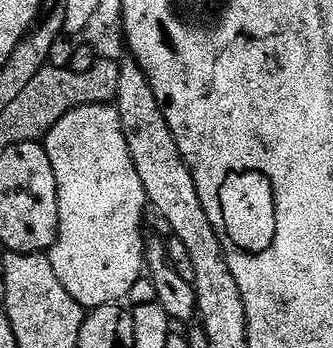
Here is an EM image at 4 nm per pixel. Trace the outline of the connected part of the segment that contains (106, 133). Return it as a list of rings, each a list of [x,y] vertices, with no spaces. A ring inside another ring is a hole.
[[[115,104],[80,105],[62,115],[42,144],[50,155],[54,179],[58,183],[58,231],[56,242],[46,256],[58,283],[85,309],[91,311],[103,305],[123,302],[124,296],[146,273],[146,236],[144,237],[144,209],[149,208],[146,187],[138,176],[138,167],[130,155],[120,113]]]

